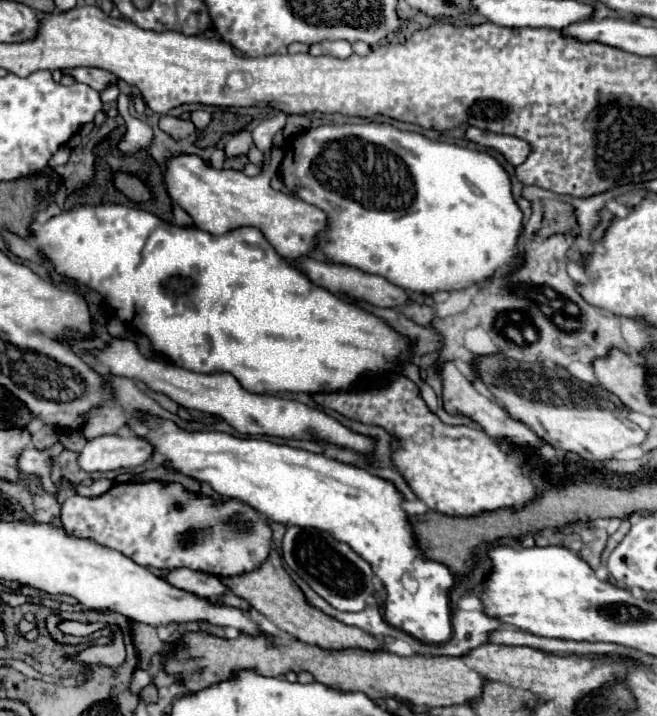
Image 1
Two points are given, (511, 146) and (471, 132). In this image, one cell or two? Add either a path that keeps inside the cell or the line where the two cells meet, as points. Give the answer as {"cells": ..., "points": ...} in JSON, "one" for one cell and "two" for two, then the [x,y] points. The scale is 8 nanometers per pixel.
{"cells":"one","points":[[492,140]]}

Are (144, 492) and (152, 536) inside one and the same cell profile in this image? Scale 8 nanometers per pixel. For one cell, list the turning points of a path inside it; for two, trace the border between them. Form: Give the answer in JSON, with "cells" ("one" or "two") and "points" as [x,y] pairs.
{"cells":"one","points":[[159,527]]}

